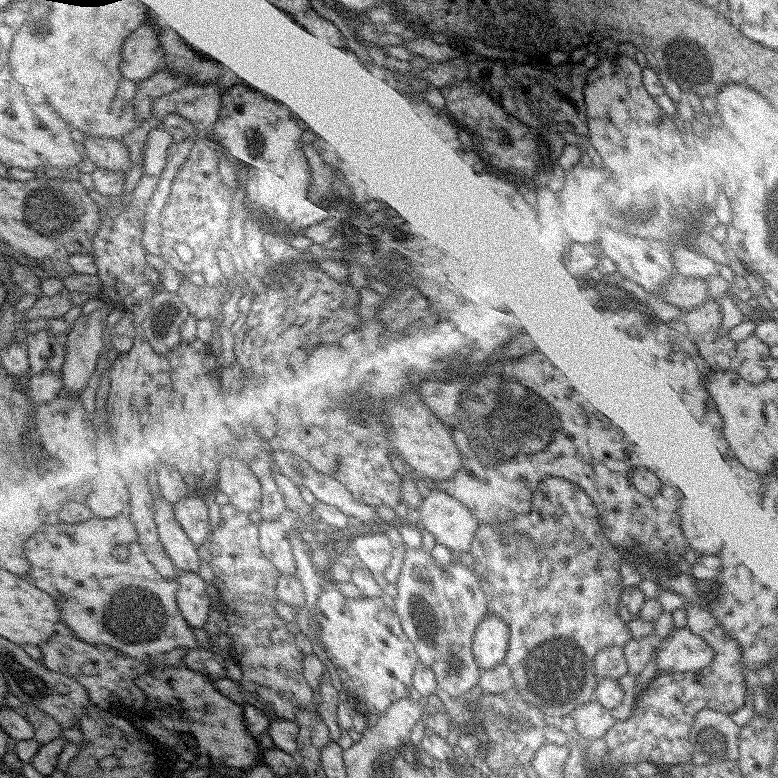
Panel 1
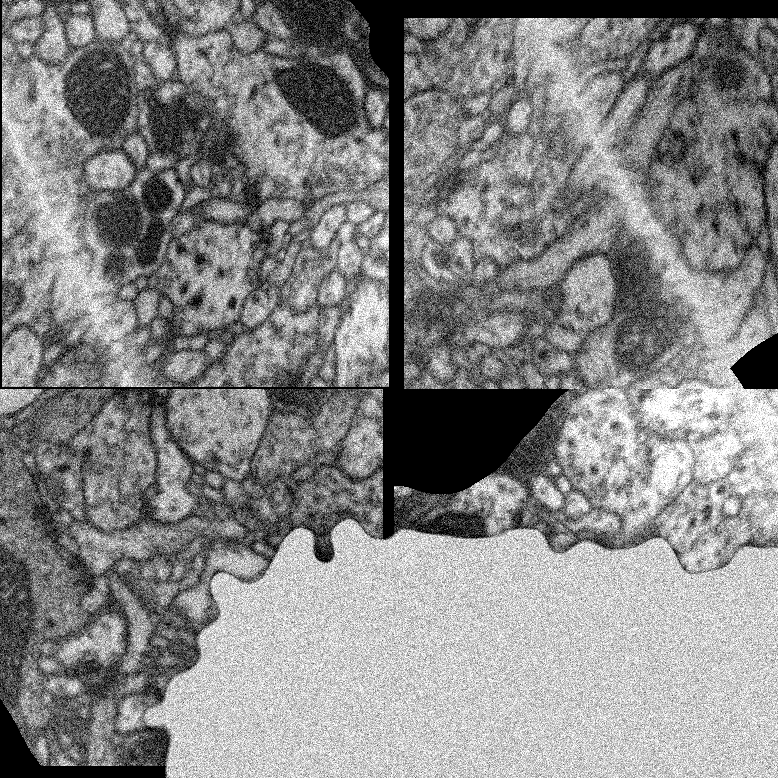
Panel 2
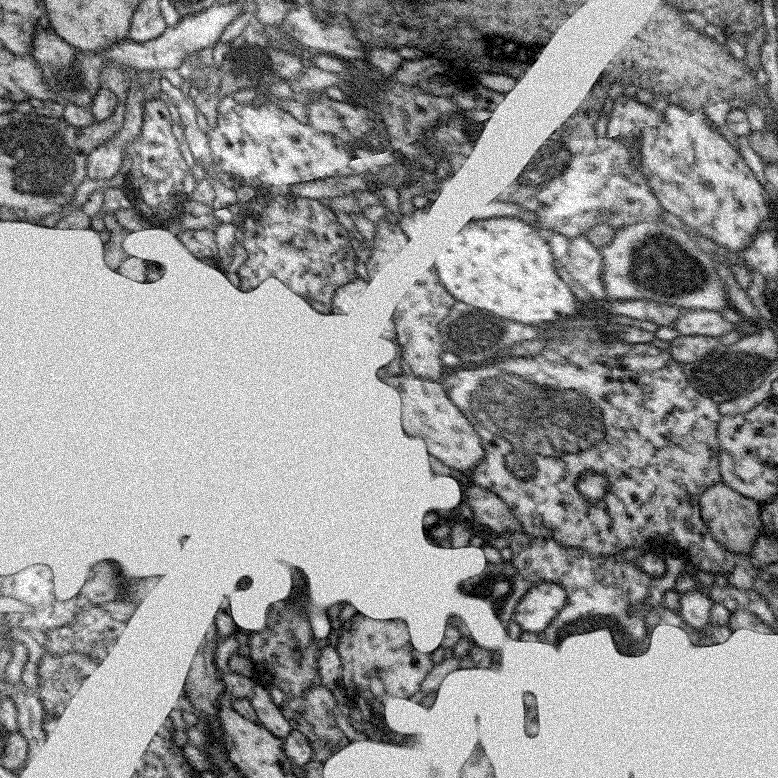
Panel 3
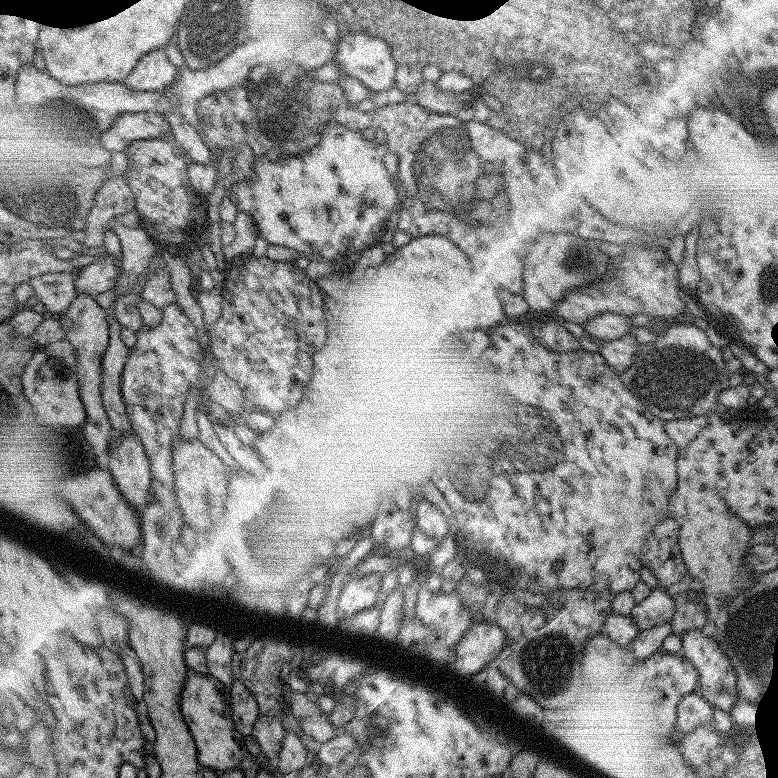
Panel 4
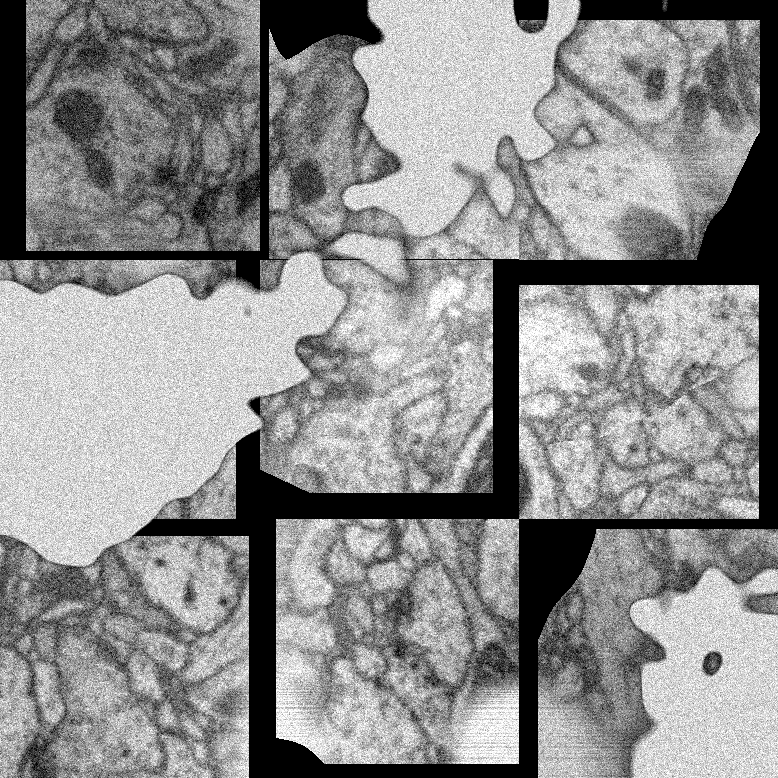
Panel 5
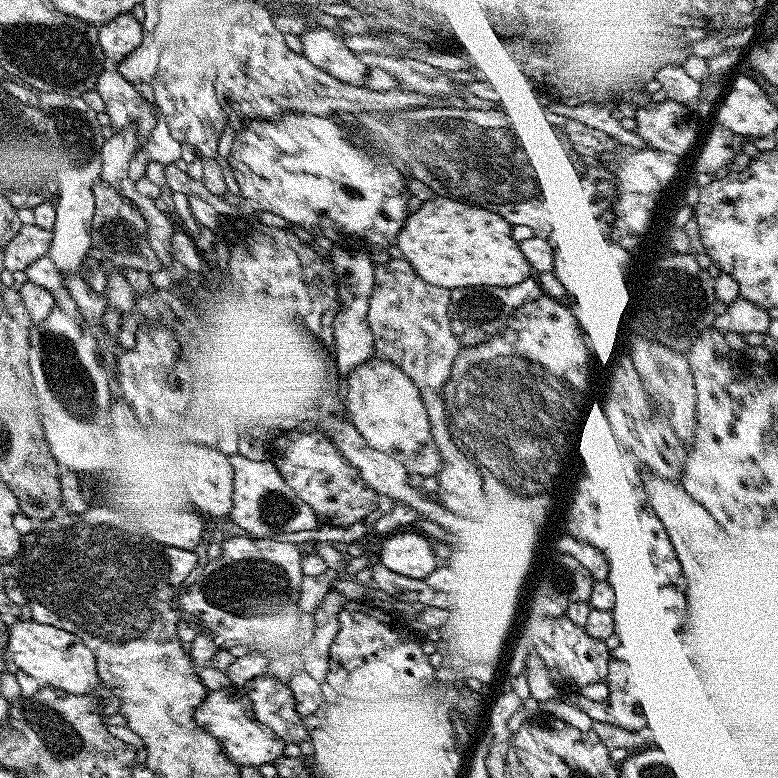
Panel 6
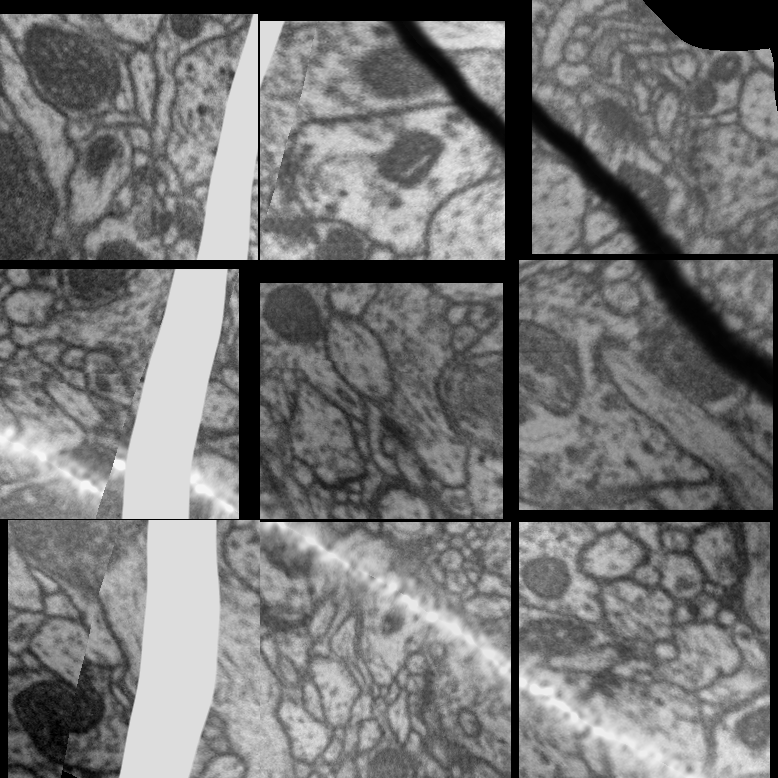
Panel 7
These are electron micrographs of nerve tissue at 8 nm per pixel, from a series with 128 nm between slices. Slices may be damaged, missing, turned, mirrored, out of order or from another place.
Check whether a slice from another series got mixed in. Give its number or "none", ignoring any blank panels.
5

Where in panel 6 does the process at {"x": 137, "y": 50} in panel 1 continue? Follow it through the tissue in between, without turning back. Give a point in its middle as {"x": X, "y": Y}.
{"x": 118, "y": 39}

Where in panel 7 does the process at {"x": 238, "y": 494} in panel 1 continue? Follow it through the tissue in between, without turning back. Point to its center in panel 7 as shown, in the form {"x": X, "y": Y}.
{"x": 218, "y": 409}

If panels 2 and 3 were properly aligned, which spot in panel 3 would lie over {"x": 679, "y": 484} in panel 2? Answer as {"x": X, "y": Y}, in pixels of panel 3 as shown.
{"x": 717, "y": 463}

